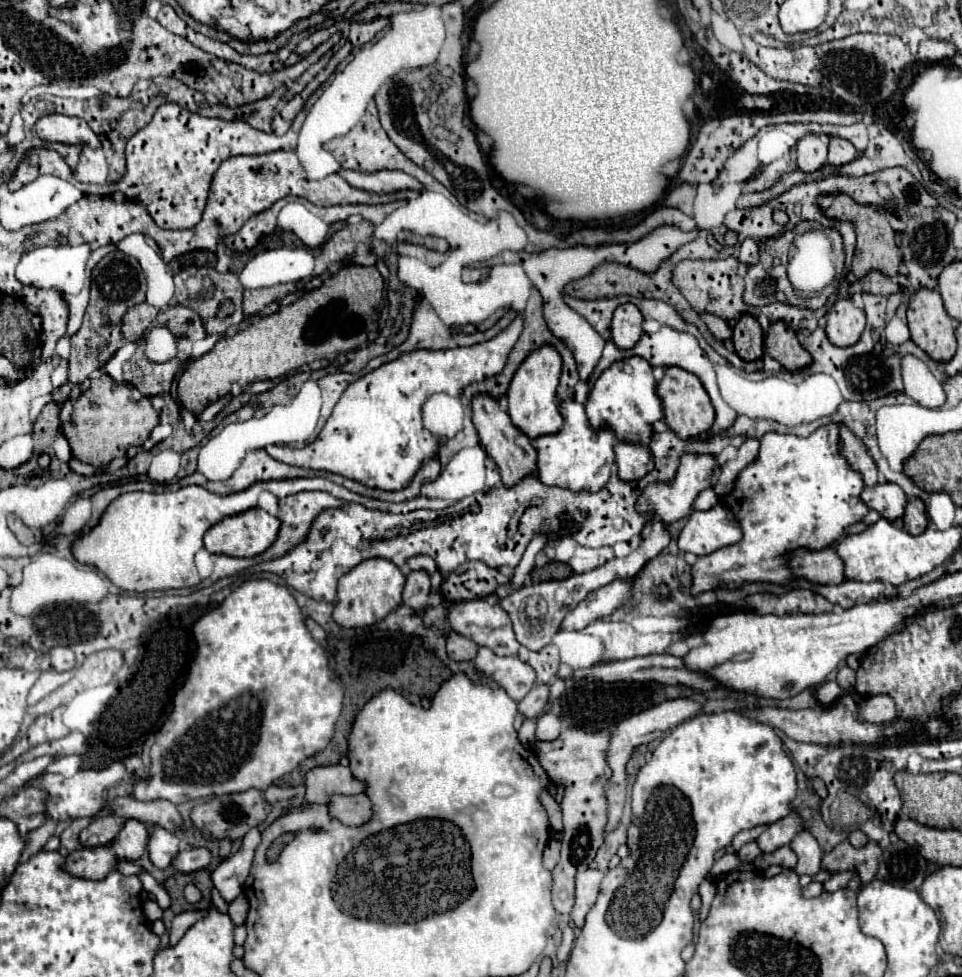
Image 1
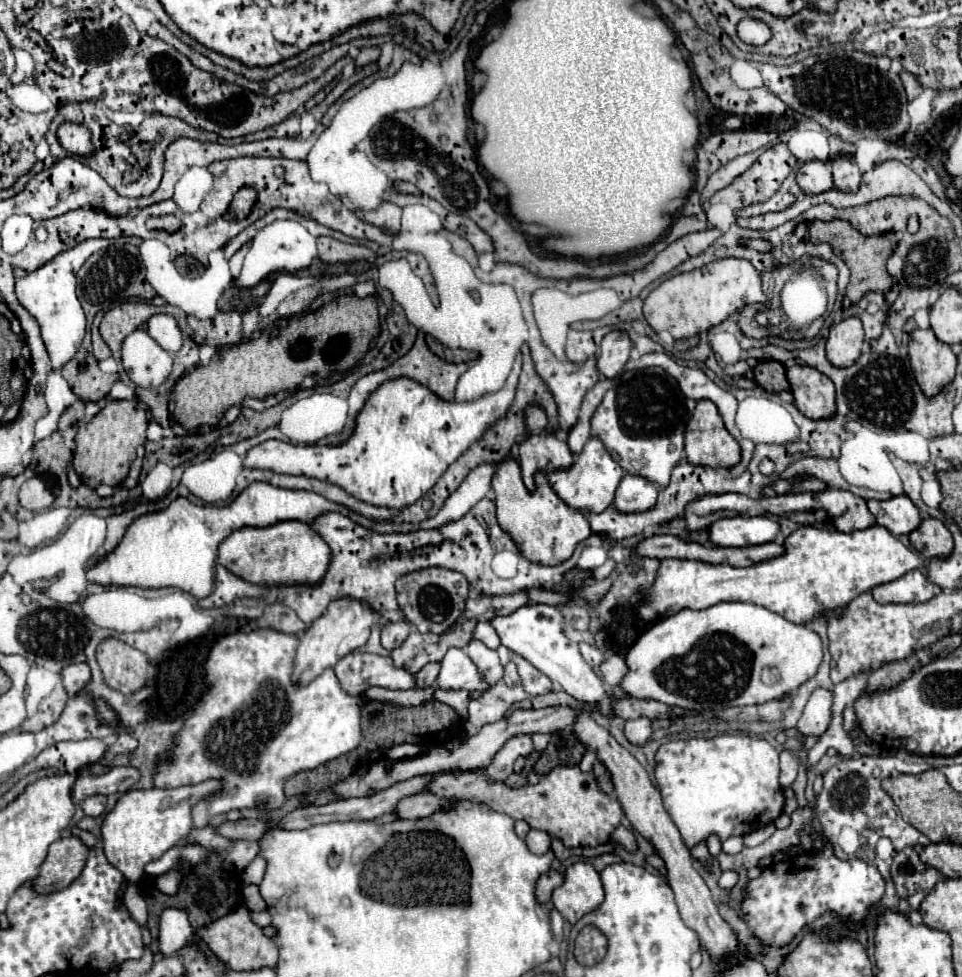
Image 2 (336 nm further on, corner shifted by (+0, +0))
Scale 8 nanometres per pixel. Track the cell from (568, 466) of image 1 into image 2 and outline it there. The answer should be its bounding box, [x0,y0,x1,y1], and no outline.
[547,437,625,513]

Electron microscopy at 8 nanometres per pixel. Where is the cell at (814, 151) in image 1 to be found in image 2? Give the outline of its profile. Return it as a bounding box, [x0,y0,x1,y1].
[797,161,833,195]

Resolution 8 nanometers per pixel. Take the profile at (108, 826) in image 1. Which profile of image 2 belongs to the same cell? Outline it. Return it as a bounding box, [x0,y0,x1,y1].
[31,837,89,895]

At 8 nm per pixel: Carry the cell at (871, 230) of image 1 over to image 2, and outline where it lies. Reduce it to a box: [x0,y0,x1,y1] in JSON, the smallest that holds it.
[809,219,893,303]

